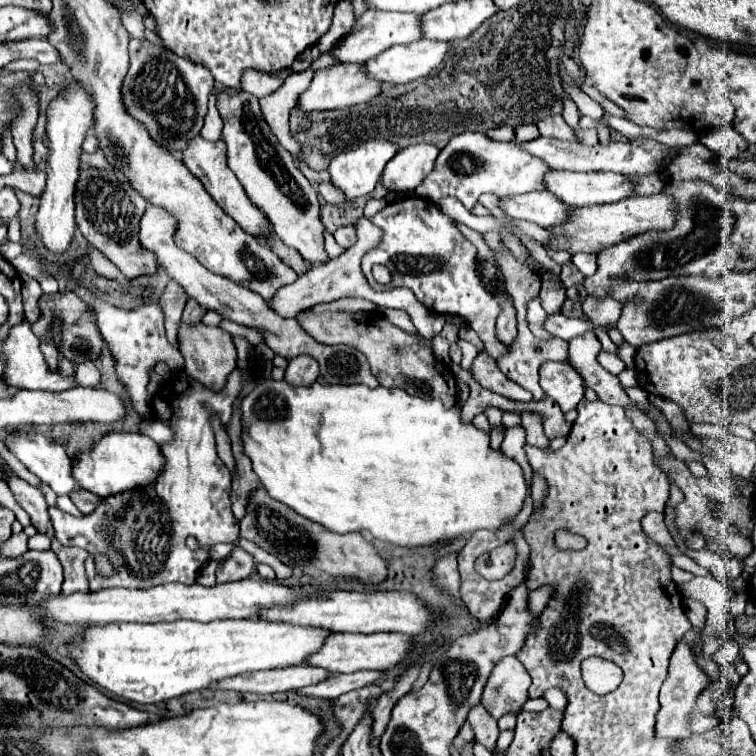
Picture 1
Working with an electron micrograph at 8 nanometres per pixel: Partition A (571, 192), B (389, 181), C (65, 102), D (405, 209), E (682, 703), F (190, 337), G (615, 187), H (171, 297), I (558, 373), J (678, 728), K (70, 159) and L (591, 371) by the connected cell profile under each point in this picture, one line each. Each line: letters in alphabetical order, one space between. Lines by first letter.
A G
B
C K
D
E J
F
H
I
L

